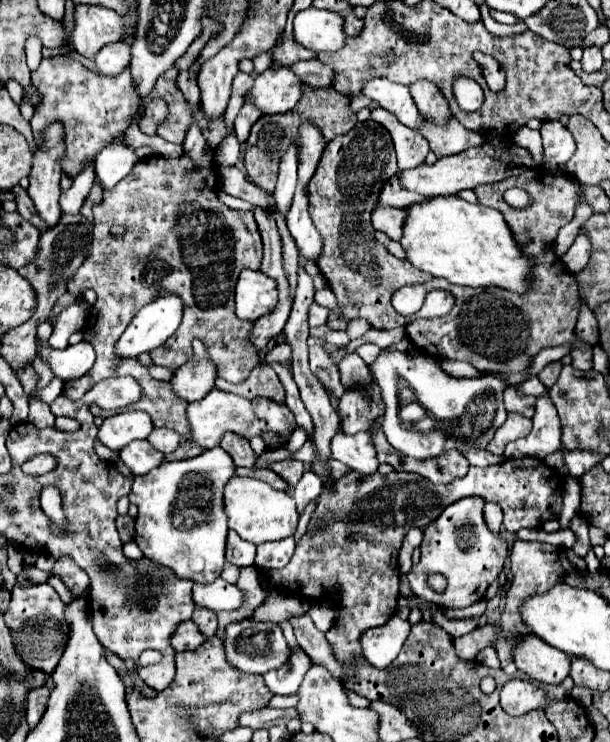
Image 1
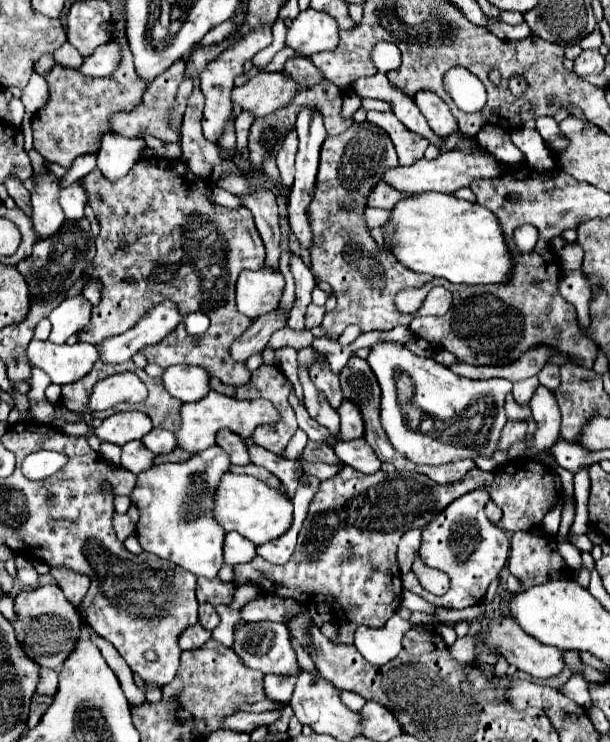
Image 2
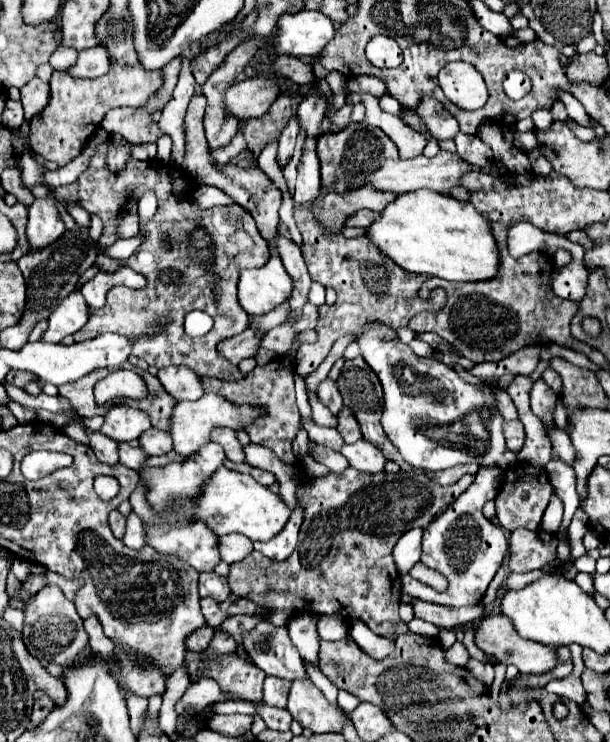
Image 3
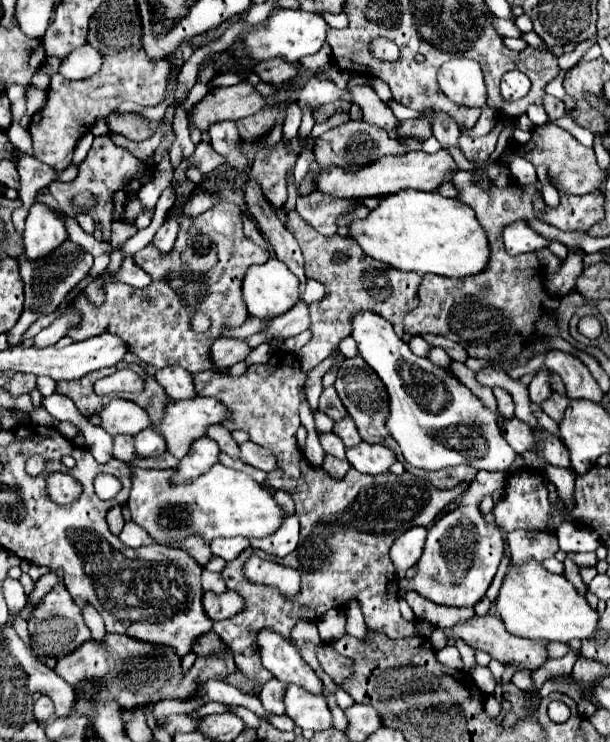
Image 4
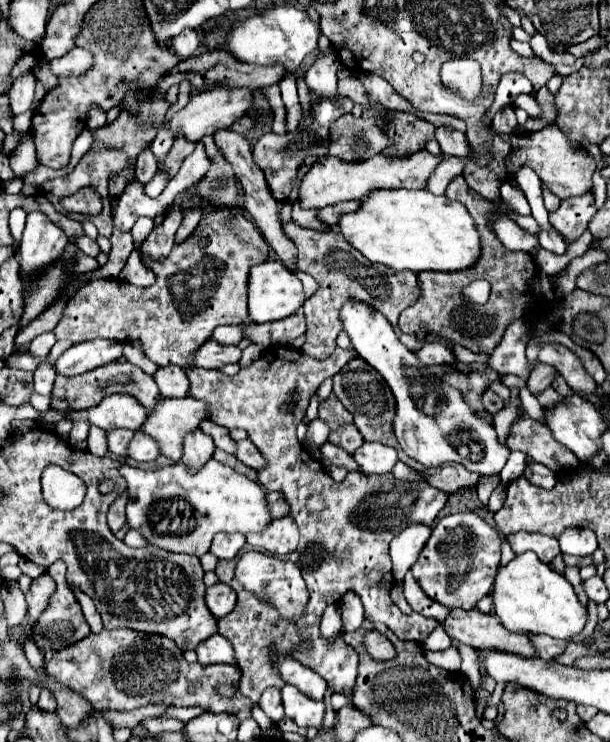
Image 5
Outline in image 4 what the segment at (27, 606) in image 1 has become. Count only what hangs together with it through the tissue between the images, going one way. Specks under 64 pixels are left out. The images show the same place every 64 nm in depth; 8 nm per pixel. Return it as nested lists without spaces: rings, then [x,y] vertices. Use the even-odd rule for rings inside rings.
[[[56,570],[60,582],[44,596],[44,600],[34,608],[30,620],[28,620],[28,630],[30,630],[30,640],[32,640],[32,648],[36,652],[36,656],[40,658],[48,658],[48,656],[62,656],[72,652],[76,646],[80,646],[82,642],[86,642],[90,638],[90,630],[84,624],[82,618],[82,610],[80,606],[72,600],[70,592],[64,586],[62,570]]]

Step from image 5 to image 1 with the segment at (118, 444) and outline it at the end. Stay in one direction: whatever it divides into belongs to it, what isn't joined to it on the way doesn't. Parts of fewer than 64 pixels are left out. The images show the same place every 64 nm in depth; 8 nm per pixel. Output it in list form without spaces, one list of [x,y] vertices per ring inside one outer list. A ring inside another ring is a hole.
[[[136,440],[120,450],[120,460],[132,470],[134,476],[150,472],[162,462],[164,454],[156,452],[146,440]]]

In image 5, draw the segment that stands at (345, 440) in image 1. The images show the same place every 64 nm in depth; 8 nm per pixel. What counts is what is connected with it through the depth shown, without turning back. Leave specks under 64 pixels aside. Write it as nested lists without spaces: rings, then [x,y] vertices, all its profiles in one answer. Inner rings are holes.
[[[364,442],[356,452],[354,460],[360,464],[364,474],[384,474],[390,472],[398,460],[394,448],[384,444],[368,444]]]

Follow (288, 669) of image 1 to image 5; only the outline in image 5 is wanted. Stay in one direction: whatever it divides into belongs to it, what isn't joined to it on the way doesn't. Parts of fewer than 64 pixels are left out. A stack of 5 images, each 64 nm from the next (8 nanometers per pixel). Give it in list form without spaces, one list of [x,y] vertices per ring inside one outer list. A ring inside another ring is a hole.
[[[268,688],[262,698],[260,698],[260,708],[266,712],[266,716],[272,722],[280,722],[284,718],[284,708],[282,708],[282,700],[280,700],[280,690],[278,688]]]

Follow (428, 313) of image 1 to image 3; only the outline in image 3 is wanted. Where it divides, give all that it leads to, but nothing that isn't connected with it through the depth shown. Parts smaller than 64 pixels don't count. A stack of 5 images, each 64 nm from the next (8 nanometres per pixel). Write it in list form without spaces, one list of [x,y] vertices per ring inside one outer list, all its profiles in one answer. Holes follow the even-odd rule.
[[[350,122],[340,132],[322,134],[318,138],[316,154],[320,160],[320,168],[322,168],[322,194],[326,194],[330,190],[348,192],[348,190],[360,188],[364,184],[362,178],[370,174],[372,170],[380,168],[382,158],[398,158],[398,148],[380,128],[370,128],[364,122],[360,124]],[[332,180],[338,180],[338,182],[332,184]],[[306,206],[294,208],[294,220],[302,234],[302,254],[310,272],[310,278],[330,286],[336,290],[336,302],[332,306],[322,304],[318,308],[318,324],[316,334],[318,340],[314,344],[302,344],[296,352],[296,372],[300,376],[306,376],[318,368],[318,364],[328,356],[332,344],[346,334],[358,334],[358,330],[368,322],[384,322],[390,328],[398,330],[408,324],[408,320],[426,308],[436,308],[438,304],[444,304],[444,292],[434,292],[436,300],[422,300],[418,296],[418,290],[426,276],[406,272],[400,266],[396,266],[392,260],[382,256],[374,246],[368,244],[364,236],[346,240],[342,234],[328,234],[324,228],[318,226],[312,212]]]

